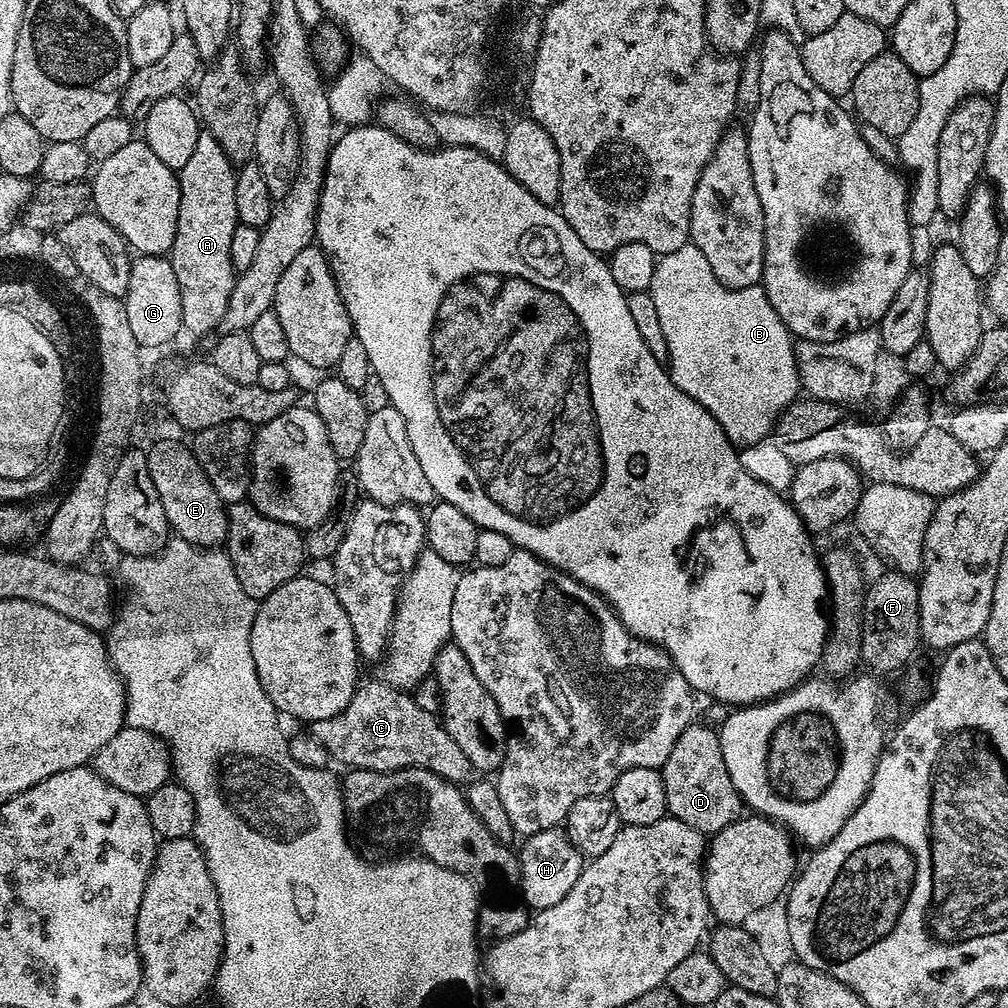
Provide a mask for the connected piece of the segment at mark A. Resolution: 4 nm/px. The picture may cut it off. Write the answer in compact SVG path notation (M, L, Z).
M206 130L201 131L198 146L194 146L194 155L187 160L186 166L178 169L178 226L170 259L174 274L178 277L178 290L182 294L182 322L185 333L193 332L196 336L204 336L212 331L215 333L226 314L226 306L230 306L230 294L234 290L238 275L236 267L230 262L230 241L234 238L238 223L238 205L234 203L236 174L237 169L222 150L222 146L218 146L216 139Z

